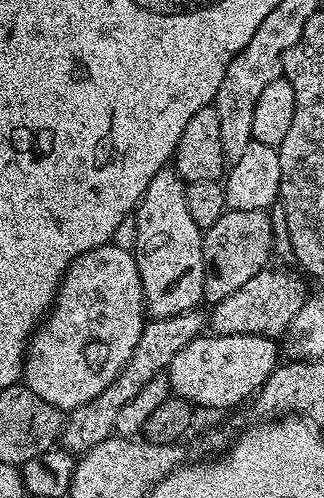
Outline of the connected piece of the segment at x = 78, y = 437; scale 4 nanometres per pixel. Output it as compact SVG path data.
M193 308L181 315L148 320L141 331L141 339L137 339L137 347L133 347L131 362L119 372L117 379L113 379L113 383L109 383L109 387L105 387L105 391L101 391L101 395L97 395L97 399L70 410L66 414L61 434L62 448L68 449L69 452L76 455L82 455L87 450L97 447L97 443L101 443L106 437L112 436L115 433L117 414L127 405L131 405L134 397L158 373L160 376L166 370L173 355L177 355L177 351L181 351L181 347L185 347L193 338L204 332L205 317L204 314L202 317L199 312L198 308Z

